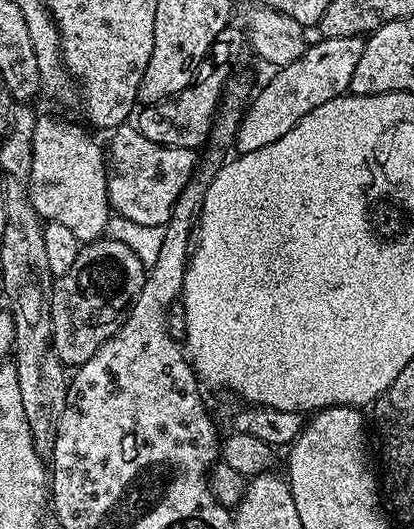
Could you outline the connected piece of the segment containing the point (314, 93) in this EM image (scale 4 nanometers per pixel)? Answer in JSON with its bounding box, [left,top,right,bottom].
[233,36,365,153]

